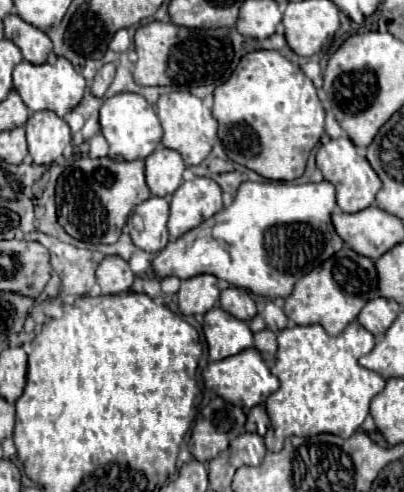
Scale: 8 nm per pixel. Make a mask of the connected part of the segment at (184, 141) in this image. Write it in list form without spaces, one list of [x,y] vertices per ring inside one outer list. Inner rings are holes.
[[[222,81],[218,84],[206,84],[204,86],[195,86],[195,92],[175,88],[172,92],[166,92],[164,96],[160,96],[158,100],[158,118],[162,122],[164,128],[164,136],[162,136],[162,144],[166,148],[178,150],[186,162],[186,166],[194,166],[200,164],[210,152],[212,146],[216,142],[216,130],[218,130],[218,122],[212,116],[212,106],[214,102],[213,92]]]

